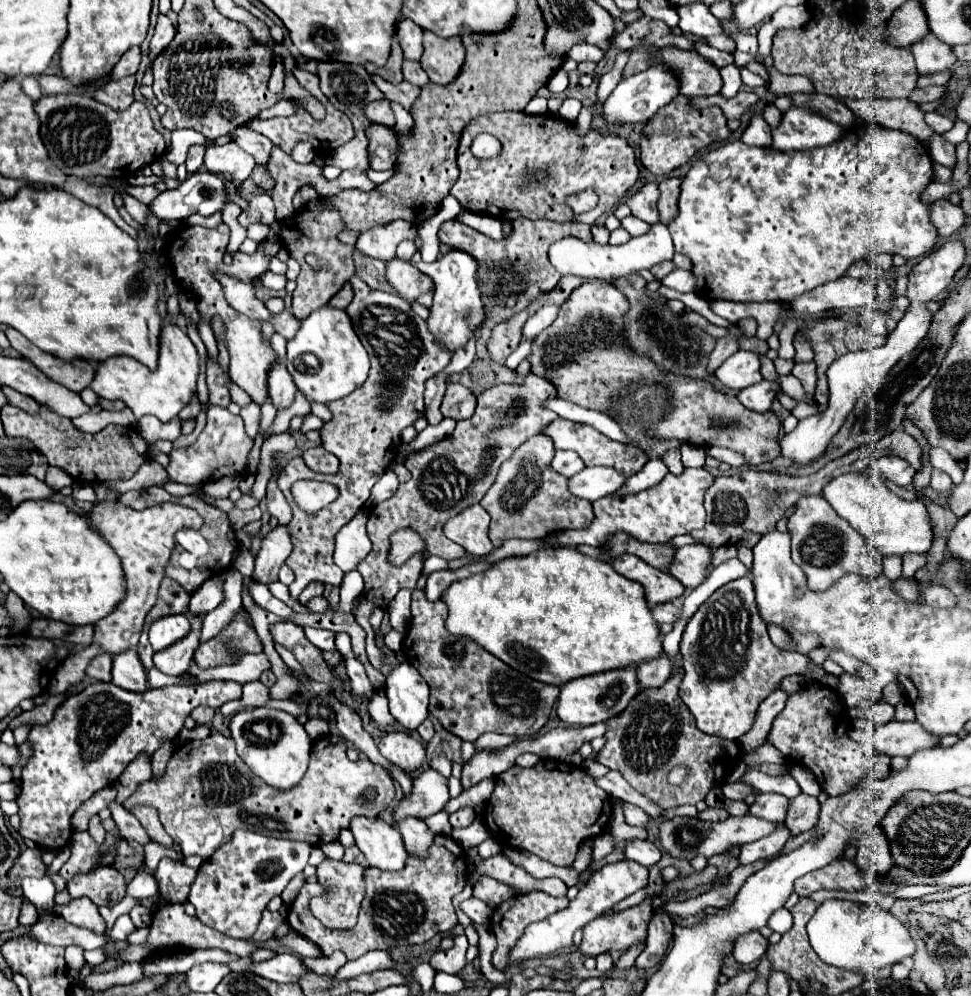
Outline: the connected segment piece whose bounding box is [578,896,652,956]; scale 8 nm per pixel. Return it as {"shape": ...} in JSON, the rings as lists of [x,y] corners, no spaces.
{"shape":[[[652,896],[638,906],[602,914],[584,928],[580,952],[598,956],[602,952],[626,952],[638,942],[646,942],[646,928],[652,914]]]}

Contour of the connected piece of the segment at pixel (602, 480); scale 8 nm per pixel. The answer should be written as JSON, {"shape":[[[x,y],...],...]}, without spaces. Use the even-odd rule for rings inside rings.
{"shape":[[[604,466],[584,468],[578,474],[568,478],[568,490],[578,498],[594,502],[622,488],[624,480],[626,478],[622,474],[618,474],[616,470],[604,468]]]}

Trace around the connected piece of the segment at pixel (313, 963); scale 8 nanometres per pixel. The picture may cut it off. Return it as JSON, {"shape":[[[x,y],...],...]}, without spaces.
{"shape":[[[334,952],[332,956],[302,958],[302,962],[306,962],[306,966],[310,966],[314,972],[322,974],[322,972],[336,972],[336,970],[340,970],[348,960],[346,960],[346,956],[342,956],[340,952]]]}

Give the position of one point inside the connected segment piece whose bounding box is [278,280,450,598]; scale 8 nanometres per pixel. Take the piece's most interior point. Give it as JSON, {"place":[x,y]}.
{"place":[364,432]}

